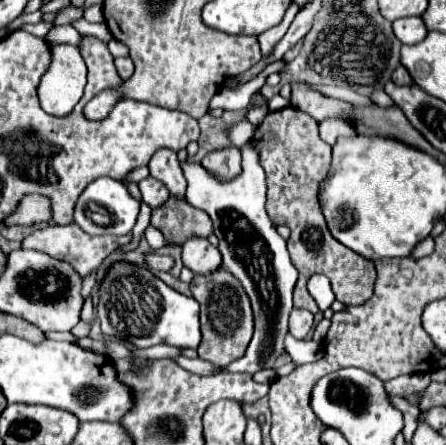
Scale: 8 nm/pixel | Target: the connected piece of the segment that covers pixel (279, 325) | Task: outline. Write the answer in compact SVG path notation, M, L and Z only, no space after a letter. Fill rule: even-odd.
M248 142L240 149L242 175L238 179L220 183L196 163L182 163L184 177L188 181L186 201L208 213L218 237L218 251L222 253L222 265L240 281L248 293L254 311L254 337L246 349L246 355L232 361L214 373L250 373L260 369L274 369L280 357L286 357L284 337L288 333L288 315L292 311L292 289L298 279L298 271L286 251L286 241L278 235L276 225L266 215L266 175L260 165L258 151Z

